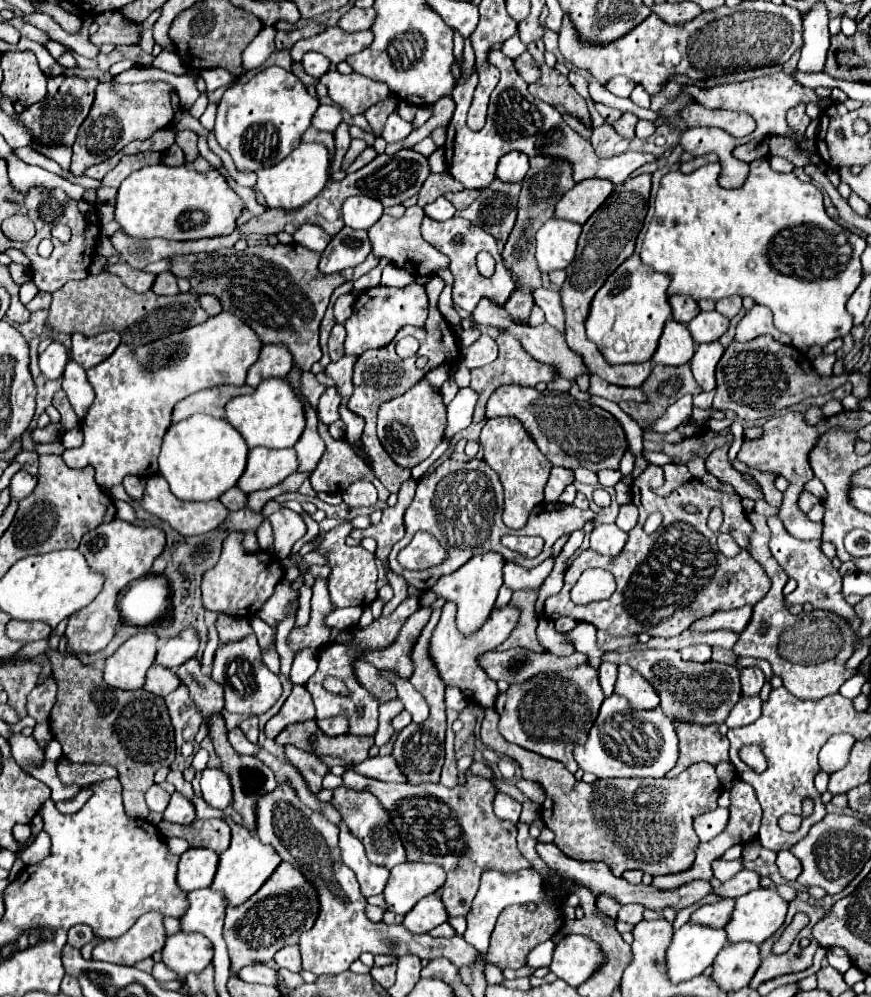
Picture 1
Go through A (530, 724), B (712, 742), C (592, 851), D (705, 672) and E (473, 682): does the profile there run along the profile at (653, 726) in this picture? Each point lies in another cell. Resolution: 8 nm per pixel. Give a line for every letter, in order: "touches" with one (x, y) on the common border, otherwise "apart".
A: touches (587, 734)
B: touches (678, 748)
C: touches (632, 777)
D: touches (665, 714)
E: apart

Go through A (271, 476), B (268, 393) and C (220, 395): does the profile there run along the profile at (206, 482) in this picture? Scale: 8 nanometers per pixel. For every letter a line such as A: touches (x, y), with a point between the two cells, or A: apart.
A: touches (244, 468)
B: touches (237, 432)
C: touches (199, 413)

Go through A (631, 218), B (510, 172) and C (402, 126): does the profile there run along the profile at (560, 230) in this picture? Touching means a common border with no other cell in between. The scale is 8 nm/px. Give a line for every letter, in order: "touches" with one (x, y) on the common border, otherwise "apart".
A: touches (575, 249)
B: apart
C: apart

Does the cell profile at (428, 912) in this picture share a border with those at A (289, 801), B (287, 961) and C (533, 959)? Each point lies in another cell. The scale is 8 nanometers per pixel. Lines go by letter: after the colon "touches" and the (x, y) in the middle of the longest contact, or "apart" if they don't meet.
A: touches (412, 932)
B: apart
C: apart

